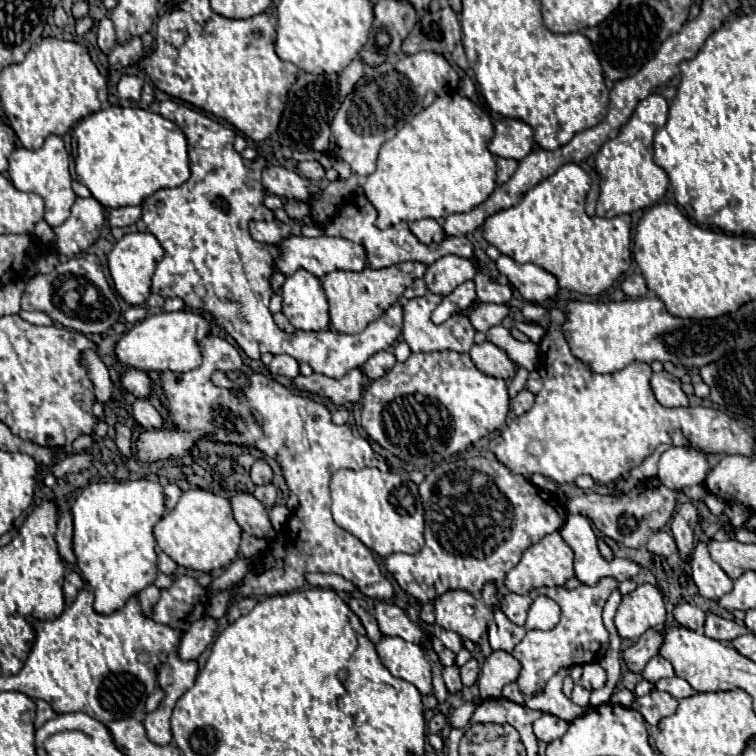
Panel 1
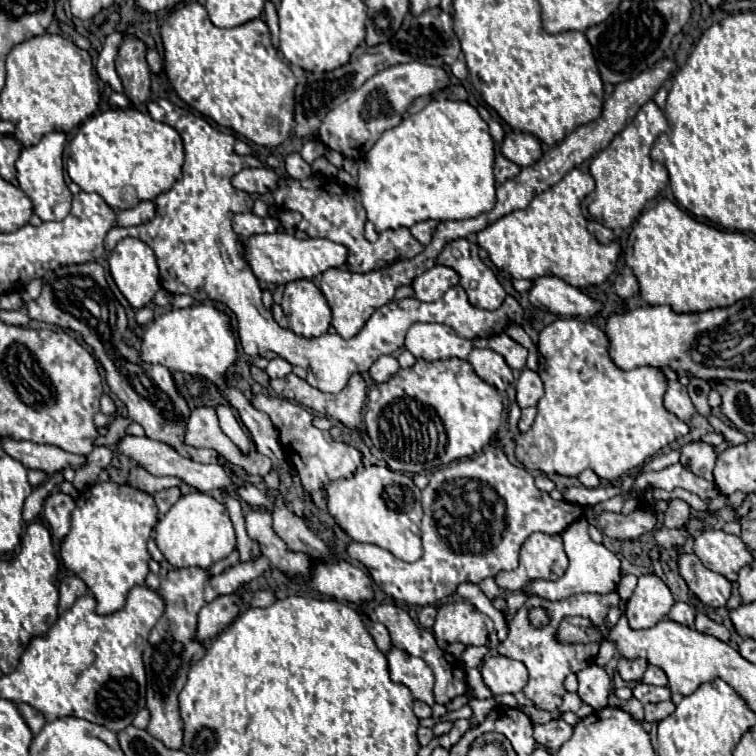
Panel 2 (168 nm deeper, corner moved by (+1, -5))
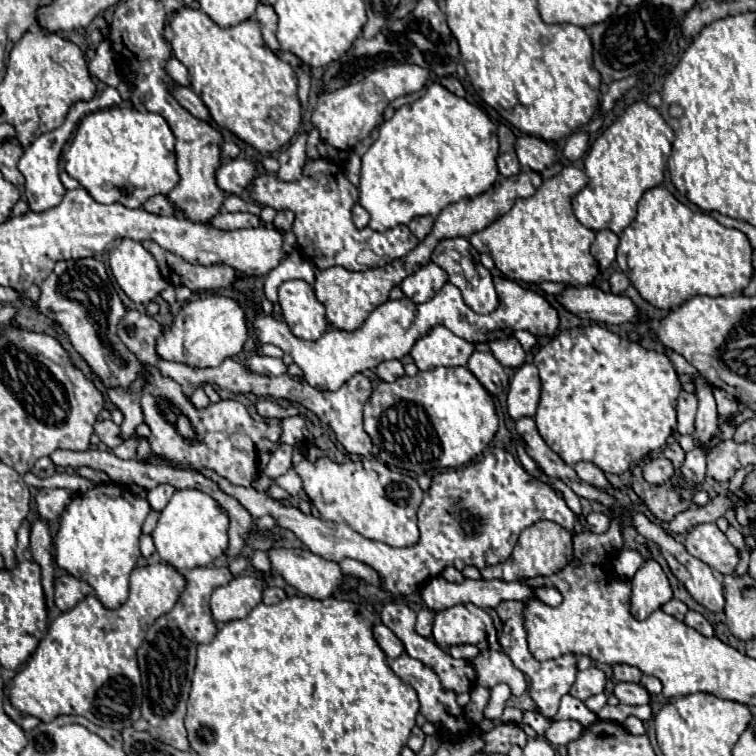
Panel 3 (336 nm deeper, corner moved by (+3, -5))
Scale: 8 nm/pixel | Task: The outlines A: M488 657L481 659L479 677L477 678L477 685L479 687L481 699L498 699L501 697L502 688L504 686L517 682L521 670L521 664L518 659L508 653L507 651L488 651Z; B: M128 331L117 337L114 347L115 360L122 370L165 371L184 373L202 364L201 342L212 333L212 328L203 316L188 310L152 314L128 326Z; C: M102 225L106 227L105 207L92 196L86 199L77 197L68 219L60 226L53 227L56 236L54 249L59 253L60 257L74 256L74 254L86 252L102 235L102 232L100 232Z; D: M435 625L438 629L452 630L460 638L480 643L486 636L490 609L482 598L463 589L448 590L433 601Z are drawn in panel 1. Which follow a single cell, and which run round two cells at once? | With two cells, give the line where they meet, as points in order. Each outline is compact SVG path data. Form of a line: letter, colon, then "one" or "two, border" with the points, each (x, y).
A: one
B: one
C: one
D: one

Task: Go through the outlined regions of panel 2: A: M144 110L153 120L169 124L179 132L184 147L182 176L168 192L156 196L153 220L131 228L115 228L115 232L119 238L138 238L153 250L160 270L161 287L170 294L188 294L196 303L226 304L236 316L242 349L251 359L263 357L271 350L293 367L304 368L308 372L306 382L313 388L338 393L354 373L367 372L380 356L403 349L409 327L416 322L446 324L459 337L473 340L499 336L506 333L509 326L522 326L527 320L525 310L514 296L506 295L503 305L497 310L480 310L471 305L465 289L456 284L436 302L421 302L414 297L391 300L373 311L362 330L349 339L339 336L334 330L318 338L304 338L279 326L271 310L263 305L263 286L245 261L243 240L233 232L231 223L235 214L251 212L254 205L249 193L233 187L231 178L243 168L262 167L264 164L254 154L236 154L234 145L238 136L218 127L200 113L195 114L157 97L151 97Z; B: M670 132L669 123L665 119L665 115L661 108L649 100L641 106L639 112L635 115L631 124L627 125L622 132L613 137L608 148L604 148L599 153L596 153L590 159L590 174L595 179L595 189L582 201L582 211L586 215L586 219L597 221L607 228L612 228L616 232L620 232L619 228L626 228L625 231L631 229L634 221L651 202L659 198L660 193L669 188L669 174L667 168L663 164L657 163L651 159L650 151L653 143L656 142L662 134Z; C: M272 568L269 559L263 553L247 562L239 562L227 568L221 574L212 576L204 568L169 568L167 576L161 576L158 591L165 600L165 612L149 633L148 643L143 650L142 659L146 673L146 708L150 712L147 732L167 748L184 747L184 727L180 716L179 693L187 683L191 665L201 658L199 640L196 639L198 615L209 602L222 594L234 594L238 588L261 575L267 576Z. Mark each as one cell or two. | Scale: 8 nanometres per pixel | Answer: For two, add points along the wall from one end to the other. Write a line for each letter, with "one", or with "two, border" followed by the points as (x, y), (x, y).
A: one
B: one
C: one

